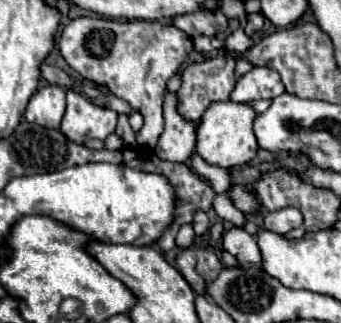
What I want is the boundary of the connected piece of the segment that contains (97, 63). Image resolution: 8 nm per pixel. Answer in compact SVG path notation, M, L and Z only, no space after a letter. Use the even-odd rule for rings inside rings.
M81 16L65 26L59 38L59 48L67 64L77 74L81 74L85 80L95 82L97 86L109 88L109 92L113 92L117 98L127 100L131 108L143 116L145 124L137 132L137 144L145 148L155 148L157 138L163 132L163 98L167 92L167 82L179 72L187 54L193 50L193 40L173 24L149 20L117 22ZM101 32L111 34L111 48L103 46L103 52L87 50L87 42Z

